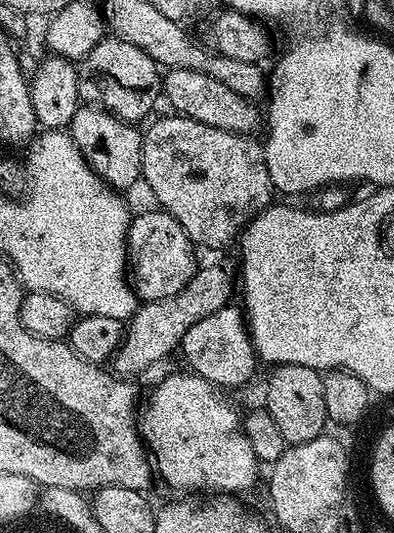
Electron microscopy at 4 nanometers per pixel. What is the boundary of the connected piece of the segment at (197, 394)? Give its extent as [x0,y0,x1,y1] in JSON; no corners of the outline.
[138,370,261,494]

